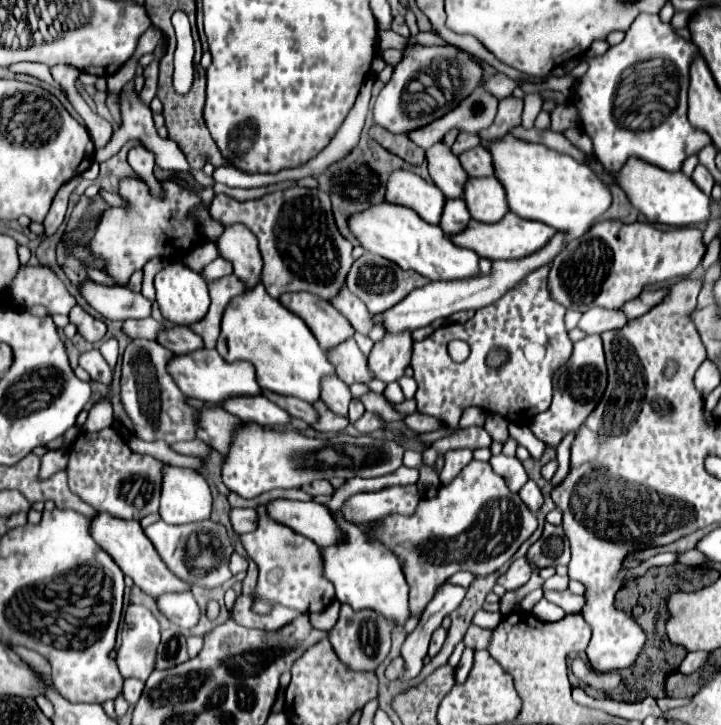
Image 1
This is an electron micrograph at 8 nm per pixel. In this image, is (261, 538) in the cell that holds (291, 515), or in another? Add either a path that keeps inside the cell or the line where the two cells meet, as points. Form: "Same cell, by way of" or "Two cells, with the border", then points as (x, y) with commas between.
Two cells, with the border (266, 505), (267, 516), (270, 516), (274, 521), (278, 521), (279, 524), (287, 525), (293, 532), (306, 536), (318, 545)

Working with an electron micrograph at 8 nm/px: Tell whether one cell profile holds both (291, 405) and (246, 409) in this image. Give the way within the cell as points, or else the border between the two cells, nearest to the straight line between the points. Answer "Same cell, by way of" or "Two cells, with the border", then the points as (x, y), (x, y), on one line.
Two cells, with the border (262, 395), (277, 403), (285, 412), (290, 414), (290, 417)

